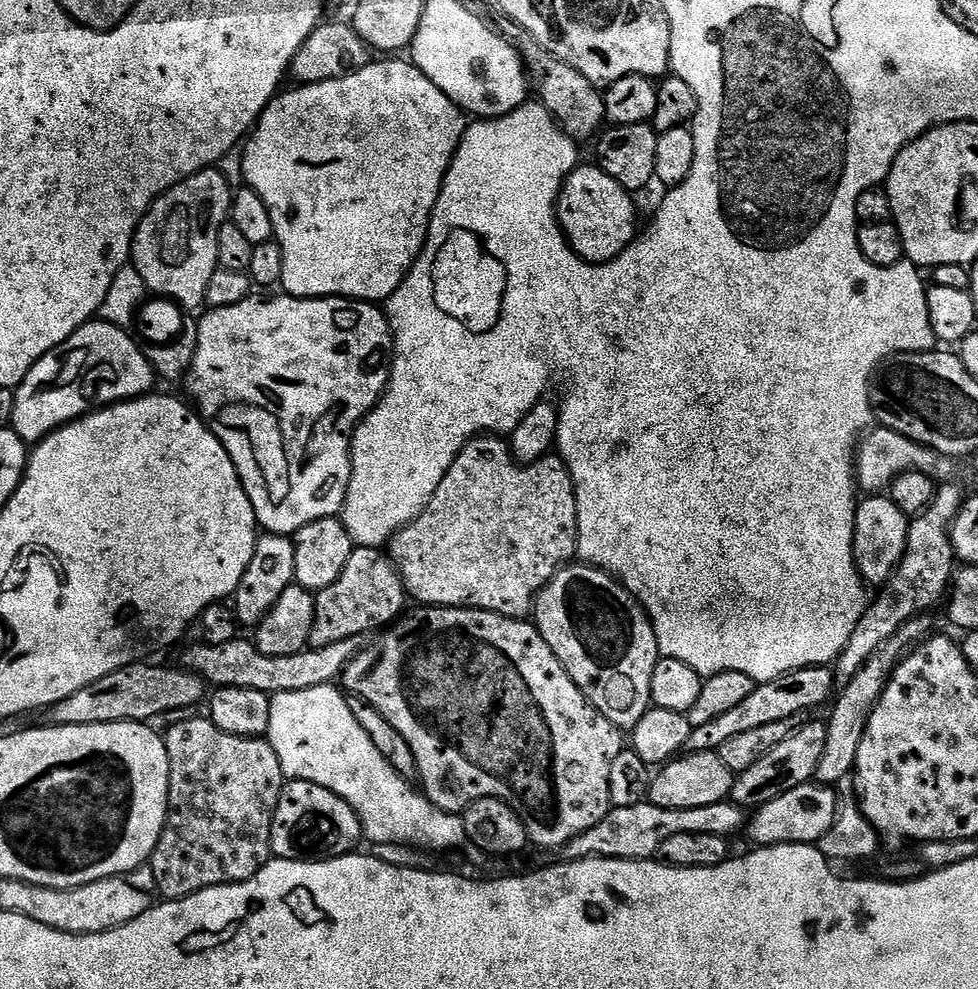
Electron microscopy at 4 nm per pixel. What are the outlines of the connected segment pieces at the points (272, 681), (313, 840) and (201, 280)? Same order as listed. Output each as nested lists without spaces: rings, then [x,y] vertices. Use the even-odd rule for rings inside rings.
[[[355,636],[321,648],[309,646],[298,654],[271,656],[262,654],[262,650],[258,650],[251,639],[237,638],[222,646],[197,642],[193,648],[185,650],[182,664],[189,672],[197,672],[209,685],[216,688],[245,688],[275,694],[290,690],[308,690],[310,686],[339,681],[343,677],[345,666],[360,653],[365,644],[365,637]]]
[[[287,781],[272,823],[272,850],[282,860],[332,860],[357,851],[362,841],[358,814],[338,794],[314,782]]]
[[[213,166],[203,168],[198,174],[194,174],[190,178],[186,178],[182,182],[178,182],[170,190],[166,190],[148,207],[148,213],[142,218],[142,222],[136,231],[136,237],[132,243],[131,263],[138,270],[138,274],[142,274],[144,279],[144,287],[149,293],[157,292],[156,296],[163,298],[165,301],[173,301],[181,309],[201,307],[204,304],[204,295],[206,294],[206,282],[210,282],[210,274],[214,274],[214,270],[218,267],[220,259],[218,258],[218,230],[226,223],[226,192],[224,196],[224,176],[219,172],[219,167]]]

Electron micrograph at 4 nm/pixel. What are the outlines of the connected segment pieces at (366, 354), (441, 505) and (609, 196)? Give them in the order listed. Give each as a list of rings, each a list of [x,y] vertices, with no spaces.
[[[253,294],[242,302],[234,302],[234,306],[208,308],[205,316],[199,317],[196,326],[198,346],[186,377],[186,385],[188,384],[188,392],[193,400],[191,403],[200,419],[222,442],[226,454],[230,454],[250,498],[250,506],[254,506],[257,525],[264,532],[292,536],[302,530],[302,526],[318,518],[341,515],[348,493],[348,479],[352,473],[352,433],[356,431],[357,424],[368,415],[369,410],[378,403],[388,385],[388,374],[392,370],[392,328],[388,324],[385,309],[367,300],[347,300],[344,296],[305,298],[287,294],[263,300],[259,295]]]
[[[481,434],[473,436],[472,441],[454,458],[450,470],[446,470],[446,478],[442,478],[442,482],[438,482],[438,490],[434,490],[434,498],[425,506],[422,514],[415,516],[405,528],[396,531],[396,535],[390,541],[390,555],[397,570],[400,571],[405,593],[411,599],[413,596],[417,605],[438,608],[481,608],[499,616],[524,618],[533,611],[536,598],[542,589],[556,577],[556,573],[561,568],[577,555],[577,542],[576,491],[572,485],[568,468],[559,455],[543,456],[541,460],[533,464],[517,464],[507,439],[496,434]]]
[[[578,166],[564,179],[560,199],[556,202],[556,218],[570,247],[587,264],[604,264],[607,260],[613,260],[636,239],[636,204],[632,200],[635,200],[633,193],[614,182],[614,178],[598,166]]]

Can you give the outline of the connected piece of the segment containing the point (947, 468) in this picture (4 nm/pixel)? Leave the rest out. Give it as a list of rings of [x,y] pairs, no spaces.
[[[873,427],[861,439],[858,451],[854,457],[856,466],[856,483],[865,493],[880,494],[891,485],[895,476],[901,476],[904,472],[921,472],[931,476],[937,482],[948,482],[953,479],[956,472],[953,457],[943,456],[935,452],[933,448],[922,446],[902,434],[898,434],[889,428]]]

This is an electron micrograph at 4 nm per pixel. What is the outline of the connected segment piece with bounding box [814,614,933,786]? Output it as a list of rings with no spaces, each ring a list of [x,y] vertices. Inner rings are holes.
[[[921,614],[913,620],[905,622],[894,634],[894,638],[885,642],[868,659],[866,666],[862,666],[862,670],[858,670],[858,674],[854,674],[854,678],[839,689],[838,695],[831,705],[831,708],[833,707],[832,717],[827,717],[826,720],[828,725],[826,754],[822,754],[822,762],[818,762],[818,770],[814,777],[815,783],[840,786],[847,781],[844,780],[847,776],[849,779],[853,775],[856,759],[858,758],[858,746],[862,746],[862,736],[866,734],[866,722],[870,722],[870,714],[874,710],[878,698],[884,692],[886,682],[892,677],[892,671],[896,669],[896,665],[916,645],[921,644],[923,640],[927,640],[933,631],[930,617],[931,615]]]

